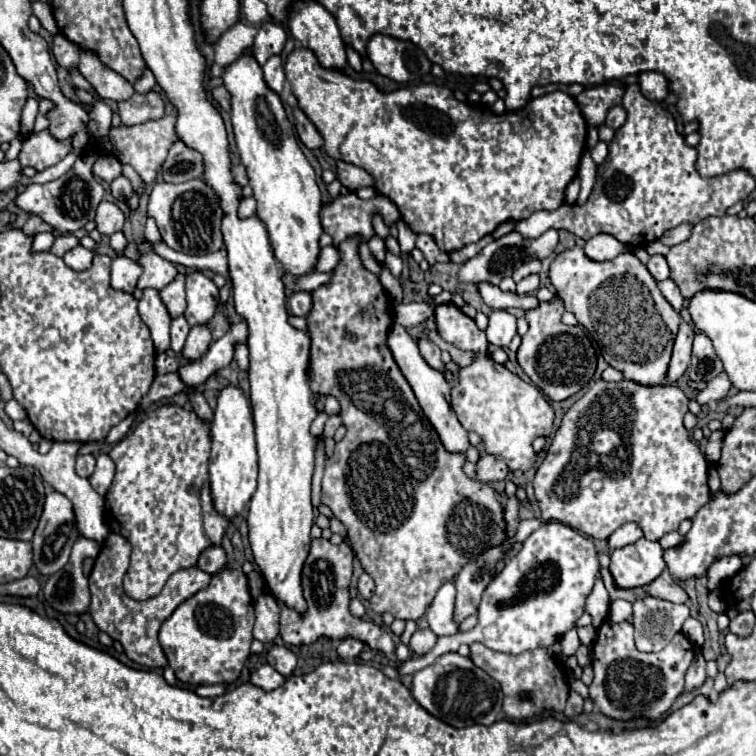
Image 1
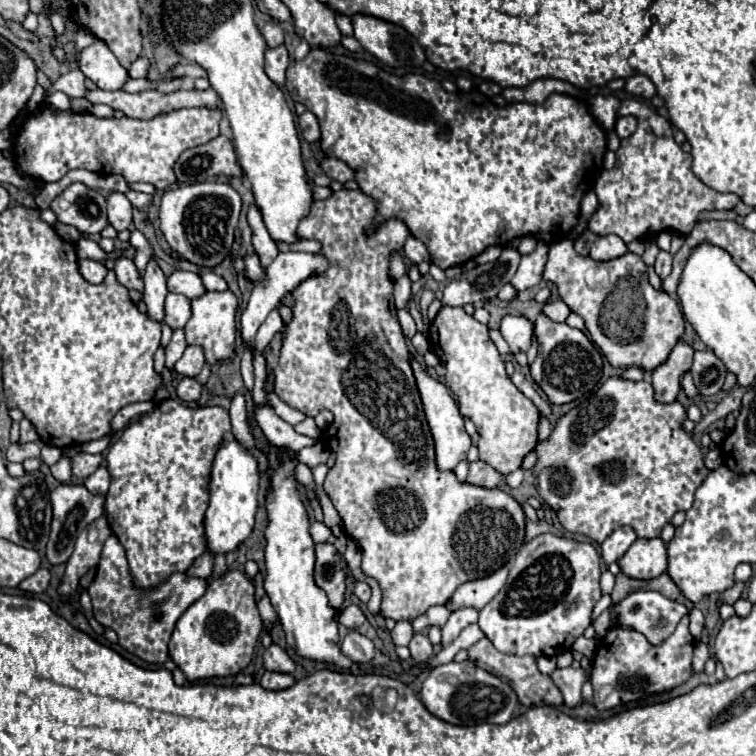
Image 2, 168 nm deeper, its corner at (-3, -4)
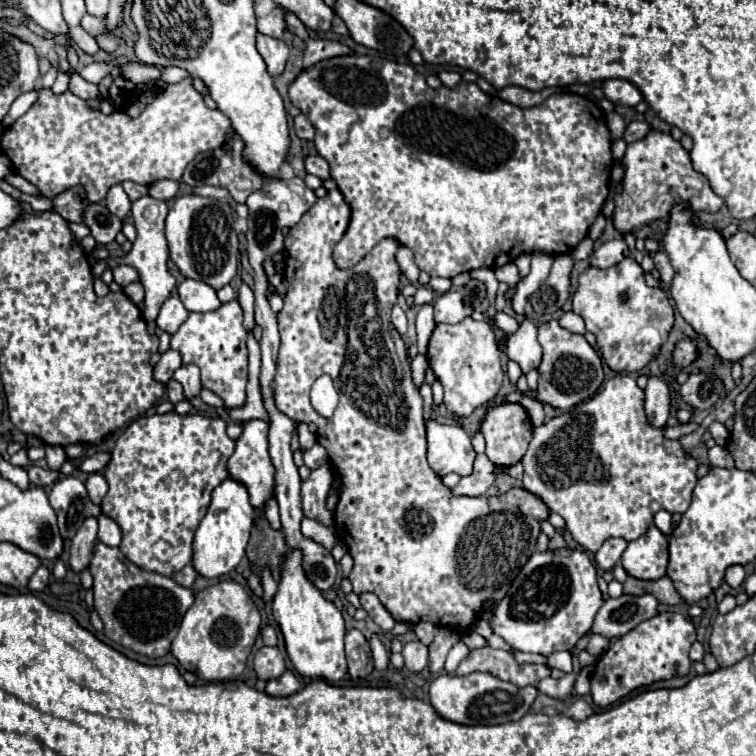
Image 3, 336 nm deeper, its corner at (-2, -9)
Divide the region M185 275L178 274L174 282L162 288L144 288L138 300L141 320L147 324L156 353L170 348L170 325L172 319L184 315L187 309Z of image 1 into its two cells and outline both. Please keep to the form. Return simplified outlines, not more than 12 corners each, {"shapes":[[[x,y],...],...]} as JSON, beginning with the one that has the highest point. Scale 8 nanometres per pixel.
{"shapes":[[[185,277],[160,291],[171,319],[187,309]],[[144,288],[138,300],[156,353],[170,348],[171,316],[160,290]]]}

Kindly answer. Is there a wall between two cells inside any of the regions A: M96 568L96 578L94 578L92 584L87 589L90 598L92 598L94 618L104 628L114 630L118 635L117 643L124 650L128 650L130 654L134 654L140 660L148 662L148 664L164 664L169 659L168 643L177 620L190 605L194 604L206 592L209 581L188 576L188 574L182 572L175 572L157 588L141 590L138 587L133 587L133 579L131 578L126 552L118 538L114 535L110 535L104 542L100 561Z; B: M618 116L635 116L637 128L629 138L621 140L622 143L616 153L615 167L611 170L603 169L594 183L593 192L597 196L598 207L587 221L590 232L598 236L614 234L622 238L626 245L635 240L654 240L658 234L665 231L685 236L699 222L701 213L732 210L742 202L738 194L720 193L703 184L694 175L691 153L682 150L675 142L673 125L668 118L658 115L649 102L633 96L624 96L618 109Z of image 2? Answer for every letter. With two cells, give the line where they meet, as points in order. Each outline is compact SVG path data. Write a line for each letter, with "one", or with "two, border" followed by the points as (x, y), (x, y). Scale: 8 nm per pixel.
A: one
B: one

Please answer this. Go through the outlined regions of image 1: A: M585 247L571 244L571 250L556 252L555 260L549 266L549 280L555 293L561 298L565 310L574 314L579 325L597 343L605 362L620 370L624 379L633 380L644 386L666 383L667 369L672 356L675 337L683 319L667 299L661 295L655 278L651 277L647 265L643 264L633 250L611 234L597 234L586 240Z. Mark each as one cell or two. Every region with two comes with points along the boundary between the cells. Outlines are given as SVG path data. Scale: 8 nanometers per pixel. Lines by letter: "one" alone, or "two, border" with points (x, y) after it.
A: two, border (584, 248), (584, 253), (597, 261), (611, 259), (619, 253), (630, 250)

